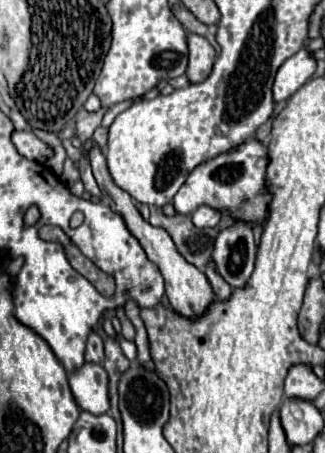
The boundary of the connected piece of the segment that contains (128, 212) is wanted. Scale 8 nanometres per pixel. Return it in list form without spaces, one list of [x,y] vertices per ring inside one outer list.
[[[97,144],[91,146],[91,150],[89,150],[89,160],[91,160],[91,170],[93,170],[93,176],[95,176],[95,180],[97,180],[97,186],[99,186],[101,192],[109,198],[111,210],[115,210],[115,212],[119,212],[119,214],[123,216],[123,220],[125,220],[127,228],[131,230],[131,234],[141,242],[143,250],[147,252],[147,258],[159,266],[159,270],[161,270],[161,274],[163,274],[163,278],[165,278],[165,294],[167,294],[167,298],[169,298],[169,302],[171,302],[171,308],[177,310],[179,314],[187,316],[187,318],[193,318],[193,316],[197,316],[197,314],[203,314],[203,312],[205,312],[205,306],[209,306],[209,302],[215,298],[215,294],[213,294],[213,290],[211,290],[211,284],[207,282],[207,276],[205,276],[199,268],[195,268],[193,264],[189,264],[189,262],[177,252],[177,248],[175,248],[171,236],[169,236],[163,228],[155,228],[155,226],[151,226],[147,220],[143,220],[143,216],[139,214],[139,210],[137,210],[135,204],[133,204],[133,198],[113,182],[109,170],[107,170],[105,156],[103,156],[103,152],[101,152],[101,148],[99,148]]]

